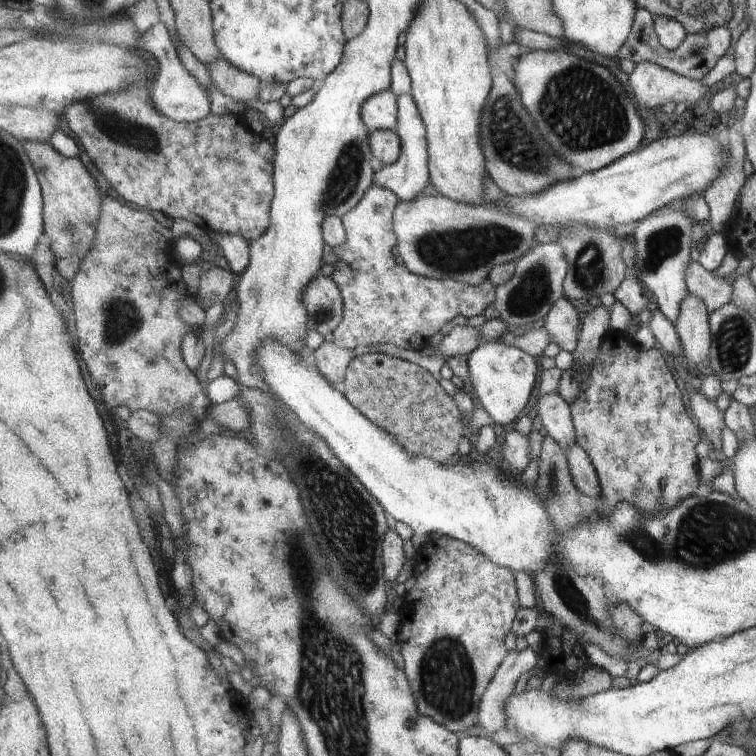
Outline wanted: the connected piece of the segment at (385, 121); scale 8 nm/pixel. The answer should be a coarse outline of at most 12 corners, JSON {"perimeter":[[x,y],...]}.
{"perimeter":[[387,90],[367,98],[361,110],[370,131],[395,131],[397,95]]}

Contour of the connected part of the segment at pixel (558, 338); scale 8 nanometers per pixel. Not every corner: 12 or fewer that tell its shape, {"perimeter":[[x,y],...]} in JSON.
{"perimeter":[[564,296],[543,328],[559,350],[573,352],[580,318]]}

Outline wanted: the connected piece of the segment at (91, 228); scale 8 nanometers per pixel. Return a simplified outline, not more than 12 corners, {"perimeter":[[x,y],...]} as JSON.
{"perimeter":[[24,142],[57,260],[83,260],[101,218],[79,157]]}

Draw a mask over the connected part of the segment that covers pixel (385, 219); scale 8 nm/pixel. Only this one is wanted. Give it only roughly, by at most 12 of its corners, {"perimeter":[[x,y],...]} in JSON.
{"perimeter":[[375,184],[341,218],[331,280],[351,350],[421,352],[497,287],[419,276],[393,259],[400,198]]}

